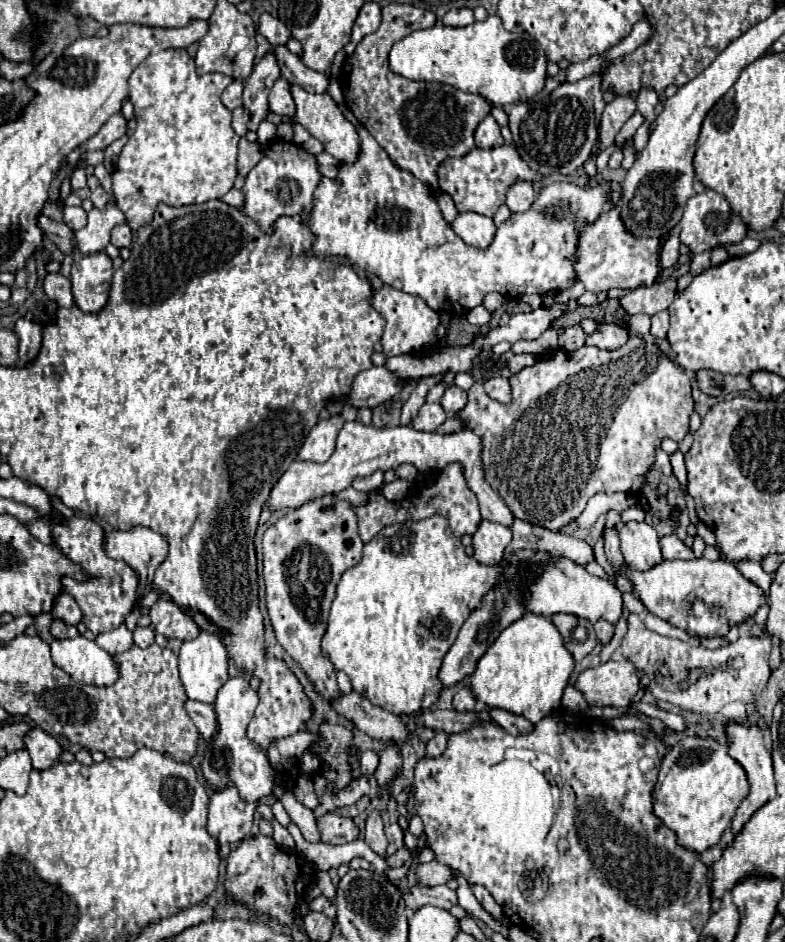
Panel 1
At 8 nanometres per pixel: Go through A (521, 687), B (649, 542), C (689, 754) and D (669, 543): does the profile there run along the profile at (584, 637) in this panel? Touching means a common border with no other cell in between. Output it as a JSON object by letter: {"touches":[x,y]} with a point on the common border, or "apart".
{"A":{"touches":[562,639]},"B":"apart","C":"apart","D":"apart"}

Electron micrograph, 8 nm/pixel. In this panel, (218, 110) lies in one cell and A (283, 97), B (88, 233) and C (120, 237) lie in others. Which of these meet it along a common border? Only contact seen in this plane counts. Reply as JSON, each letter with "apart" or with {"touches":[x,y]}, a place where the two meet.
{"A":"apart","B":{"touches":[121,211]},"C":{"touches":[130,226]}}

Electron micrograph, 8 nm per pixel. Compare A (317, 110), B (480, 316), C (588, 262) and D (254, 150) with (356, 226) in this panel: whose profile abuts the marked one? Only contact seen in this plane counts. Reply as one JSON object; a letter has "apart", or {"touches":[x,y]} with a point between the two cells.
{"A":{"touches":[358,151]},"B":{"touches":[472,307]},"C":{"touches":[578,239]},"D":"apart"}

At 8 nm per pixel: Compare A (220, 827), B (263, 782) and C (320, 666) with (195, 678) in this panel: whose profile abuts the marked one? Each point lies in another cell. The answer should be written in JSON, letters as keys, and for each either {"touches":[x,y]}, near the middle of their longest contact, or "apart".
{"A":"apart","B":{"touches":[219,689]},"C":"apart"}

